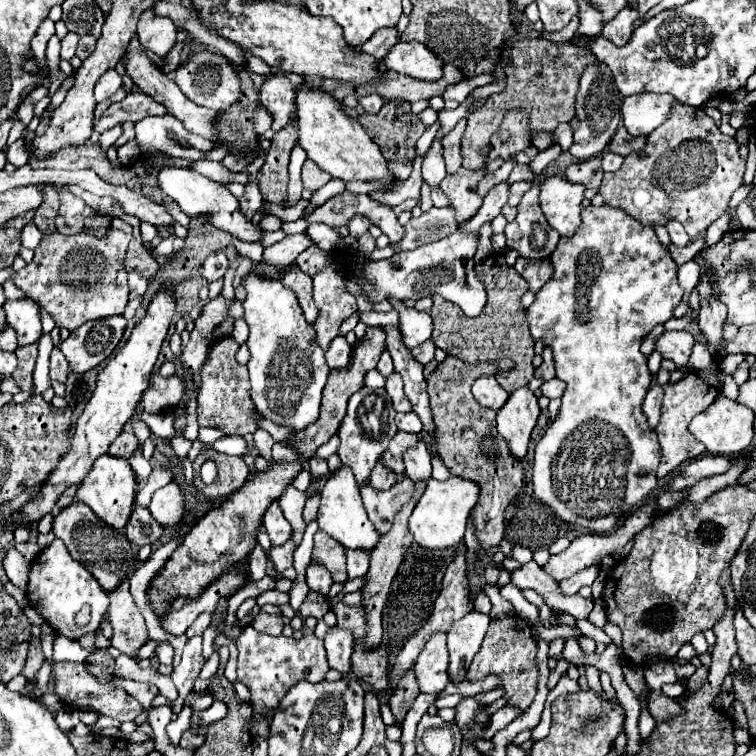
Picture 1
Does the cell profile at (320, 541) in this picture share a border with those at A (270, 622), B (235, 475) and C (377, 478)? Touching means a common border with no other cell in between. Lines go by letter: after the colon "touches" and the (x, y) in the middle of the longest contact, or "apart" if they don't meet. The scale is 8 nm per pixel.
A: apart
B: apart
C: apart

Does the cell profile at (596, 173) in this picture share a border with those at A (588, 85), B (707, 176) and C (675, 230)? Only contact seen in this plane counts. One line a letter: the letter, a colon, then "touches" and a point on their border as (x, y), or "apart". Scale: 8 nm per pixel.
A: touches (588, 158)
B: touches (601, 180)
C: apart

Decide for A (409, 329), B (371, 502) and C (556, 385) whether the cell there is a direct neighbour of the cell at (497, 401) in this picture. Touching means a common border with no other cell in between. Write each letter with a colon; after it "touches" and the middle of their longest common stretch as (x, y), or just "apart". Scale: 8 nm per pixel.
A: apart
B: apart
C: apart

